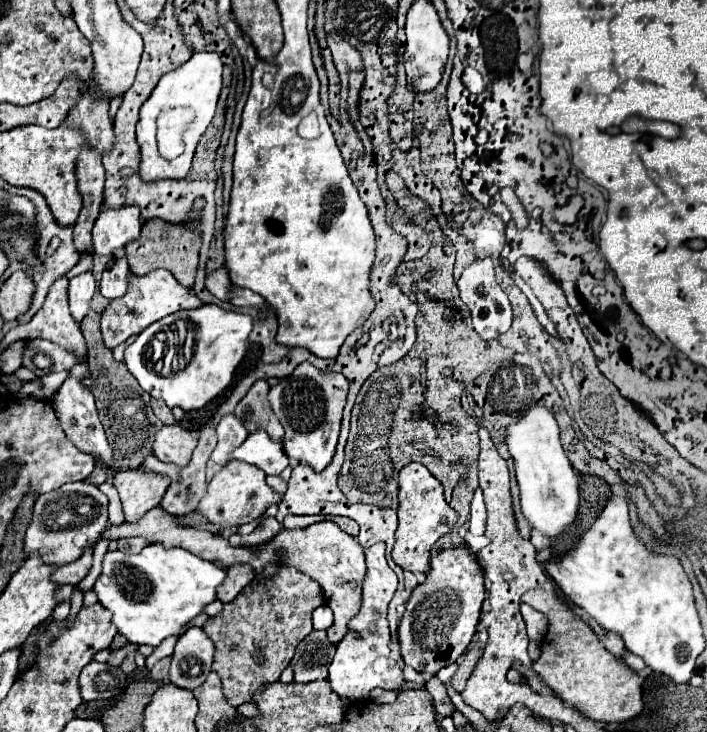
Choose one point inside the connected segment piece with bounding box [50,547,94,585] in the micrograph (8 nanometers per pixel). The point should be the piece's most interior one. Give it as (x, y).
(73, 573)

